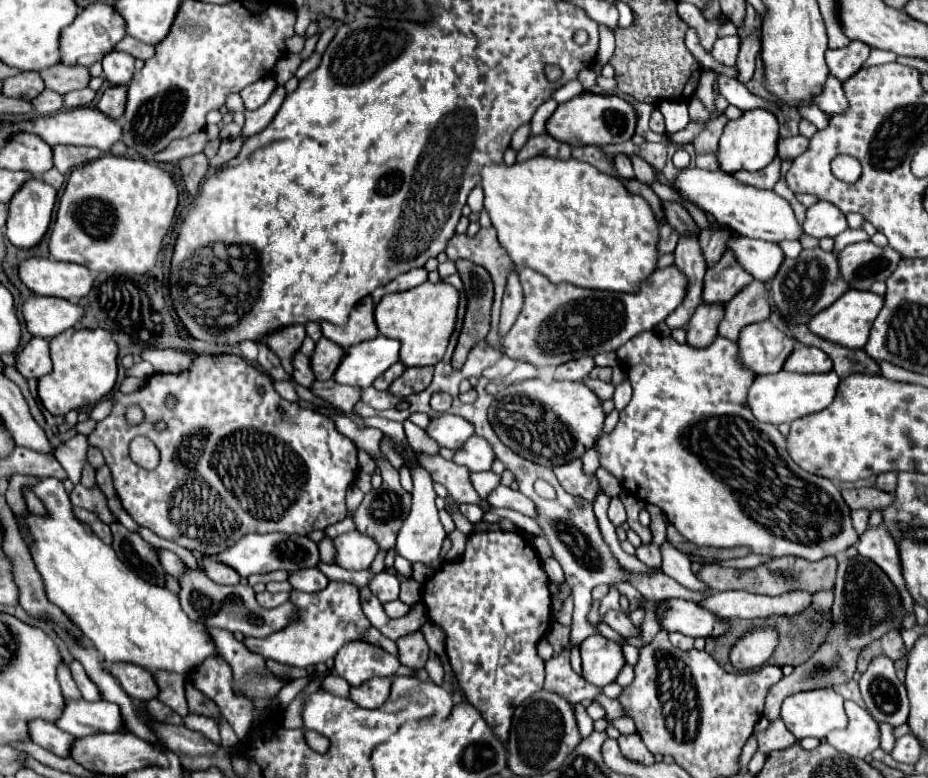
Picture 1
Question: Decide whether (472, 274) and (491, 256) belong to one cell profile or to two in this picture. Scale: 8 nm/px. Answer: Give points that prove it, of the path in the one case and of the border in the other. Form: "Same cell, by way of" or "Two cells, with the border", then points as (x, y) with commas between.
Two cells, with the border (456, 262), (457, 259), (471, 260), (477, 265), (482, 265), (491, 274), (494, 283), (494, 303), (492, 306), (491, 330), (486, 338)

